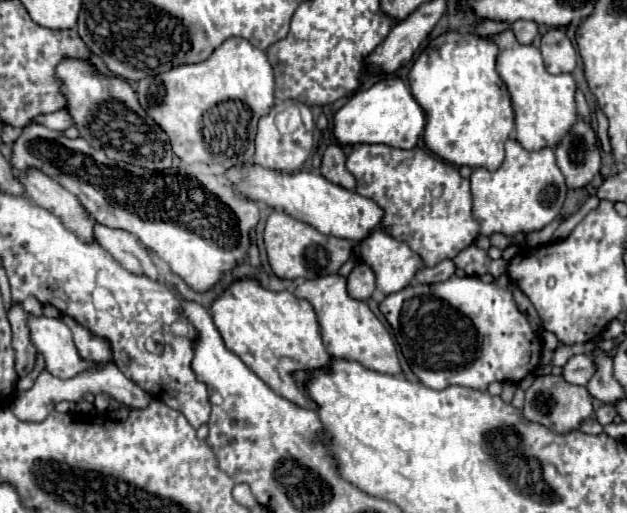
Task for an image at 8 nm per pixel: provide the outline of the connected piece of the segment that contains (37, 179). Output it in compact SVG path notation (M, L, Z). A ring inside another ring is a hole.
M30 170L26 174L16 172L16 176L20 178L20 182L26 188L26 196L46 208L48 212L52 212L56 218L60 218L60 222L74 232L80 240L84 242L94 242L94 222L90 220L90 216L82 210L84 206L80 204L80 200L68 192L66 188L62 188L56 180L52 180L50 176L38 172L38 170Z

